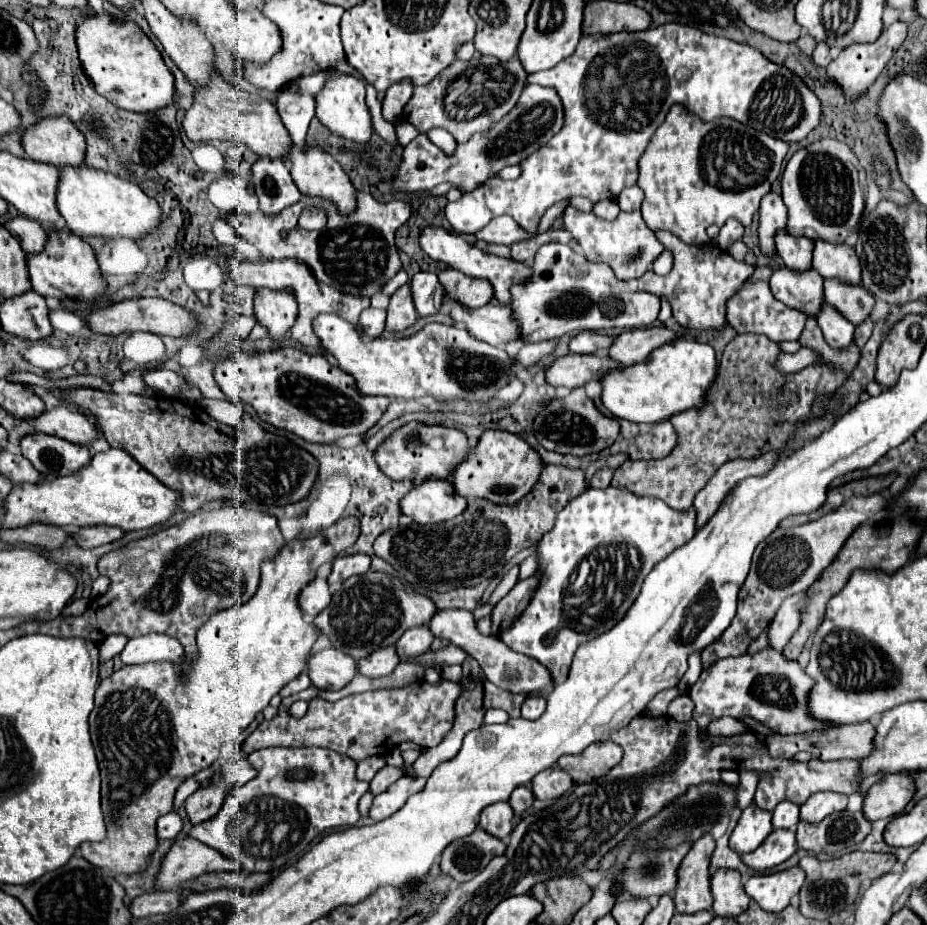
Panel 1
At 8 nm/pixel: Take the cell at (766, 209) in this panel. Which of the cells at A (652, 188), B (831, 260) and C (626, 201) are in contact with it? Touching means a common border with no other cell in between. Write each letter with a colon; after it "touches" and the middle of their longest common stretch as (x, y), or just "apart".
A: touches (761, 199)
B: apart
C: apart

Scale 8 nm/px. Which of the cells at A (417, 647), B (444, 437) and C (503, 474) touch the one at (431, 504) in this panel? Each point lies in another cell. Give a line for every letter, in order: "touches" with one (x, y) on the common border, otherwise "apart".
A: apart
B: touches (431, 478)
C: touches (455, 491)

